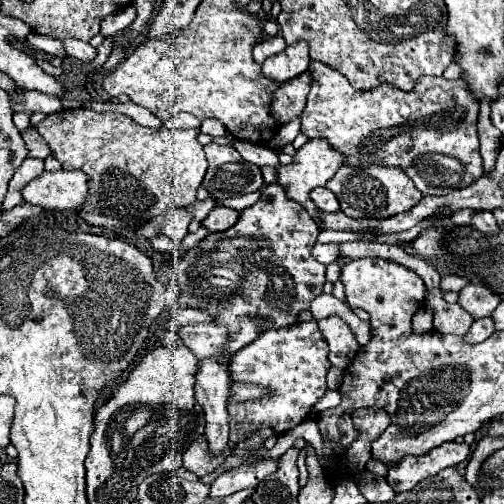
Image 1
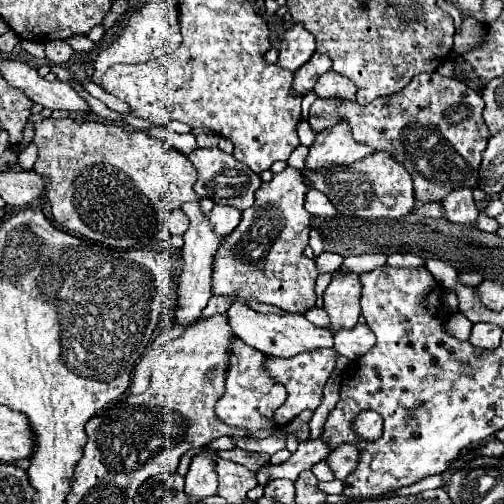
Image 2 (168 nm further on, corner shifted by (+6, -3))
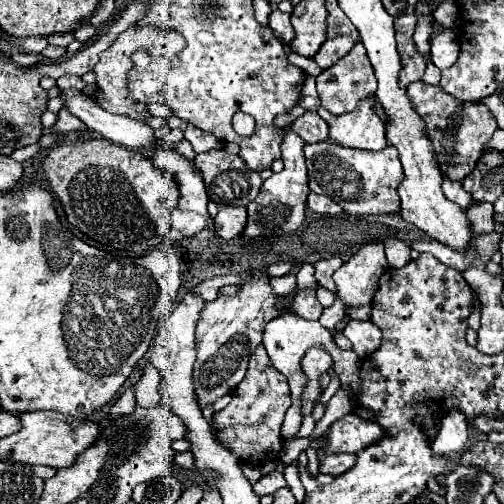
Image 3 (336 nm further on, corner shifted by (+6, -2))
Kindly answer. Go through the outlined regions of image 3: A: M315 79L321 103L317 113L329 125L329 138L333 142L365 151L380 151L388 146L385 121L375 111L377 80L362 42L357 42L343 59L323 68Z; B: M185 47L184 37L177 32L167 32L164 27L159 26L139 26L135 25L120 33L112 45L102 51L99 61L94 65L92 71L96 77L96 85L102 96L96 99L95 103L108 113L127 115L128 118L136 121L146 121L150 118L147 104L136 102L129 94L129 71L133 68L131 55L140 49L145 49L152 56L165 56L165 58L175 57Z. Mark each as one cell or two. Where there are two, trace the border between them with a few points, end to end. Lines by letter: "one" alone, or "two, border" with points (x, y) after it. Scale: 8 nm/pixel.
A: two, border (374, 94), (366, 96), (352, 110), (344, 114), (335, 115), (323, 106), (320, 106)
B: one

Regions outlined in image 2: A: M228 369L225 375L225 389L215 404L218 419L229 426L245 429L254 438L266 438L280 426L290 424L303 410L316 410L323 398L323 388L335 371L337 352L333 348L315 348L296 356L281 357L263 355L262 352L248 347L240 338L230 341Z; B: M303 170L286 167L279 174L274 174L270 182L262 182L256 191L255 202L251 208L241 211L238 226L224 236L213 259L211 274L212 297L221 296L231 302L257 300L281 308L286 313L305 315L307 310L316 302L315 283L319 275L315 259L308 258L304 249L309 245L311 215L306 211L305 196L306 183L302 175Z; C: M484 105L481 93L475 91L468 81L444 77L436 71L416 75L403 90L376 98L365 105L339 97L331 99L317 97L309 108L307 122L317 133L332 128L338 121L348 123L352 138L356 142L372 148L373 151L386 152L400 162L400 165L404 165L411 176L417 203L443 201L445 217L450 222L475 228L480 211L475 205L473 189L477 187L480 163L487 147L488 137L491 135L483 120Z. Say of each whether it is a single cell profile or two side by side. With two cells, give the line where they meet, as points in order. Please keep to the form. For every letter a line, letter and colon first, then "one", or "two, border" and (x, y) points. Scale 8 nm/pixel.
A: two, border (265, 355), (262, 361), (263, 369), (286, 390), (285, 399), (271, 418), (278, 427)
B: one
C: two, border (472, 189), (466, 186), (458, 187), (452, 190), (443, 200)

